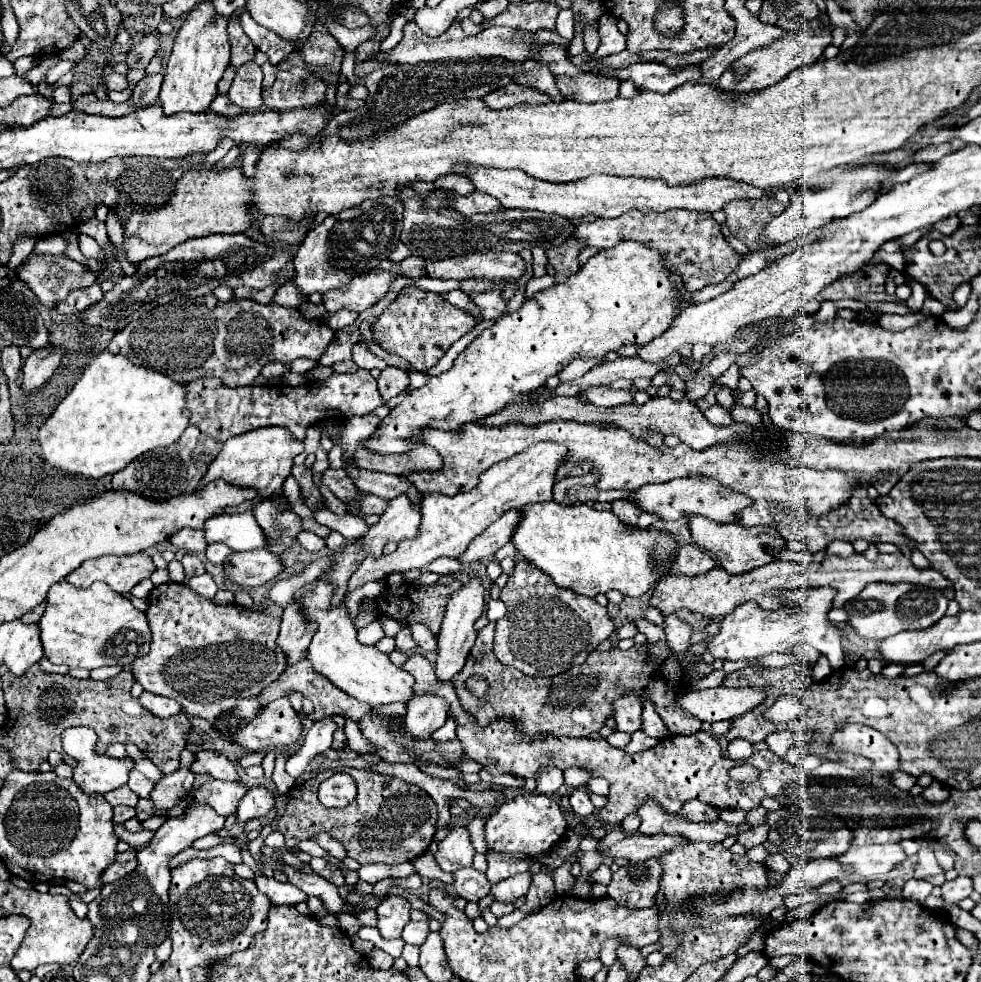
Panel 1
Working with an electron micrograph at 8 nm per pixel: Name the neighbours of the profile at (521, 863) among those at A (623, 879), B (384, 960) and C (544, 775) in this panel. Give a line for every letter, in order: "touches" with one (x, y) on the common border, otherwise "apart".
A: apart
B: apart
C: apart

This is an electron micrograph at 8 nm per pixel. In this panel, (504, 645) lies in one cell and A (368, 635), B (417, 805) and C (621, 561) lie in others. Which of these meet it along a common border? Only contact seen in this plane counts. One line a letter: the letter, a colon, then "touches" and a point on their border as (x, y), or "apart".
A: apart
B: apart
C: touches (551, 578)

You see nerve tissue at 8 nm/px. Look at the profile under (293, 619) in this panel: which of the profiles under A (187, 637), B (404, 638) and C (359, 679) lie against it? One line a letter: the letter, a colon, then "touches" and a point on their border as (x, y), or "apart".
A: touches (276, 644)
B: apart
C: touches (309, 622)

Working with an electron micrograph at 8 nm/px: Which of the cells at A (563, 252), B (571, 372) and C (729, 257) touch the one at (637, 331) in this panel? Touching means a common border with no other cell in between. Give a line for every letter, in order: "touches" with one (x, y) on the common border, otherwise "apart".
A: touches (569, 276)
B: touches (575, 359)
C: touches (657, 250)

